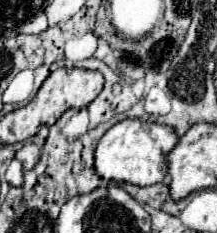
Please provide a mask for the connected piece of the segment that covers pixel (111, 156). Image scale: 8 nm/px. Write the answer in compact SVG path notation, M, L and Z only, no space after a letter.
M125 118L111 126L99 140L95 150L95 170L103 180L129 182L137 186L151 186L165 178L167 156L175 148L179 136L175 128L159 122L143 122L139 118Z

